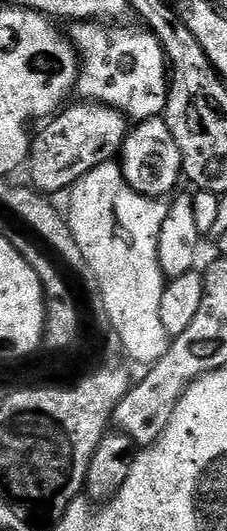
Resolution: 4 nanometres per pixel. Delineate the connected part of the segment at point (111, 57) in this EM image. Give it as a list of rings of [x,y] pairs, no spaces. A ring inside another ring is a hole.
[[[75,22],[67,34],[79,55],[79,73],[75,87],[78,99],[98,106],[110,106],[134,123],[164,115],[168,102],[170,71],[164,49],[148,29],[128,30],[125,24]]]

